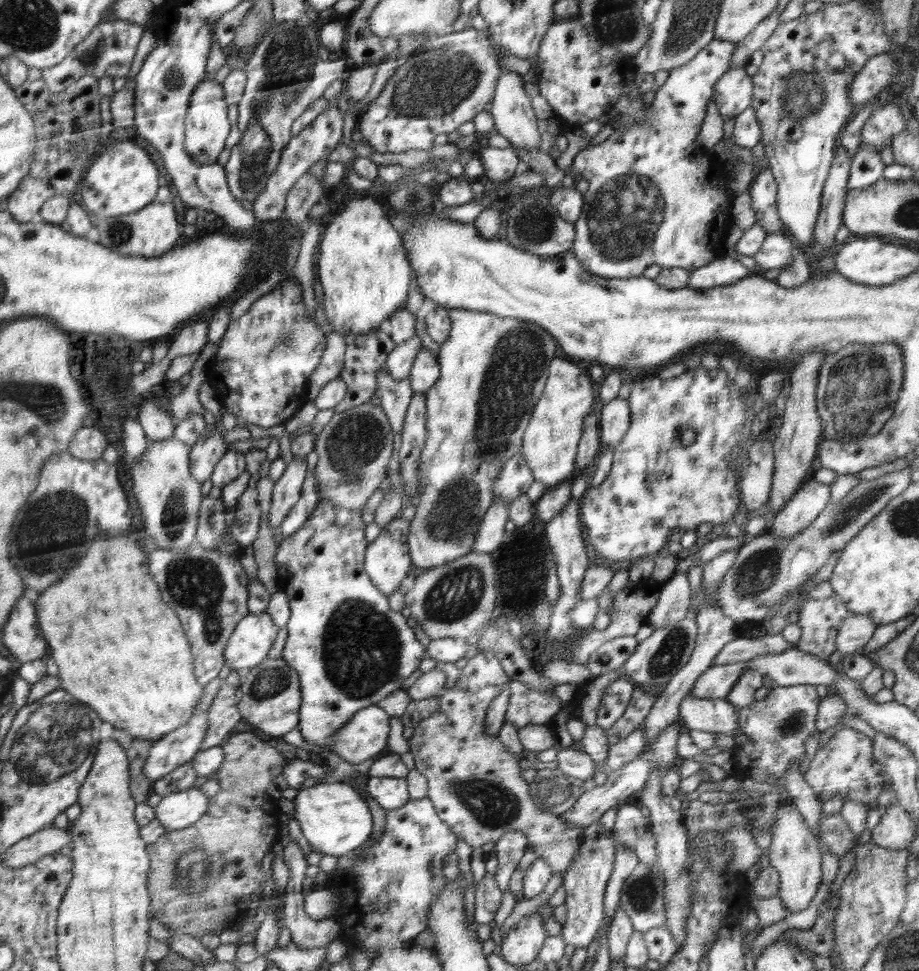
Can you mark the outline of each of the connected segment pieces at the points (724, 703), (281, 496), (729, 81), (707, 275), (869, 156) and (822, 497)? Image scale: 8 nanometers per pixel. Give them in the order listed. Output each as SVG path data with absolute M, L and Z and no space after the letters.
M687 694L679 706L679 718L685 731L725 732L735 738L735 744L743 745L749 738L737 730L737 709L726 698L700 701Z
M294 457L285 468L282 476L275 482L272 493L272 504L269 510L268 522L275 534L292 506L300 498L304 479L306 478L306 461L300 457Z
M746 68L729 69L714 84L712 99L716 110L724 121L736 119L744 111L754 96L752 77L747 75Z
M724 256L691 272L688 287L708 290L714 286L734 284L749 274L748 269L740 261Z
M861 144L858 152L853 155L848 188L861 189L878 182L883 178L883 170L886 167L880 158L879 151L873 146Z
M815 478L804 482L786 506L778 511L769 531L782 540L792 540L818 518L830 497L829 484L819 483Z

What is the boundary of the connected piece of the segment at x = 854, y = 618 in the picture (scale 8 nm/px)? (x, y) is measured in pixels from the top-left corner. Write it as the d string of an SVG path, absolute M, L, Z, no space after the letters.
M853 615L847 617L839 626L835 643L840 654L862 654L864 646L876 630L877 626L868 616Z

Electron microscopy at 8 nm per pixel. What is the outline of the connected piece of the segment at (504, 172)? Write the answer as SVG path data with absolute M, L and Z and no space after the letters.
M486 145L478 151L477 156L484 168L483 176L491 185L514 179L519 156L512 147L493 148Z

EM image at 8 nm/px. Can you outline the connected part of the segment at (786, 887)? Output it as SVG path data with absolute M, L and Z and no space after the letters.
M783 796L779 799L774 825L768 831L772 833L772 843L767 848L767 856L770 864L778 872L779 888L777 895L783 902L783 906L789 912L806 910L816 896L816 891L821 884L822 854L824 849L820 846L819 839L814 836L808 825L804 824L804 818L800 816L798 809L790 802L781 805Z

